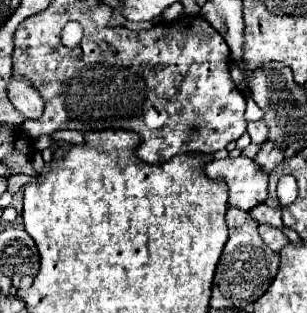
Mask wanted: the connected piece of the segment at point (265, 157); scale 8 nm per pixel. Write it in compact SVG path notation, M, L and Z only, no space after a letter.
M265 142L261 146L261 150L259 150L259 154L255 156L255 162L261 166L261 170L271 174L275 170L275 166L283 162L283 150L279 146L275 146L275 144Z

